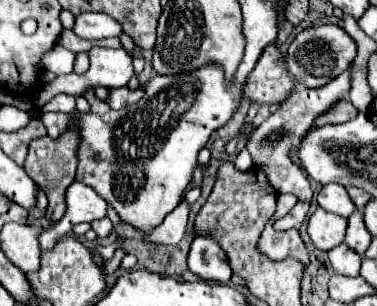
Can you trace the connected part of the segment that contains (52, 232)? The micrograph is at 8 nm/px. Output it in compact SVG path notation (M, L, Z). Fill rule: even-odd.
M74 181L68 187L66 203L68 203L68 209L66 209L64 217L60 219L60 223L40 235L42 249L52 249L56 245L58 237L68 233L74 227L74 223L82 223L82 221L90 223L90 221L106 217L108 203L92 187L88 187L84 183Z

